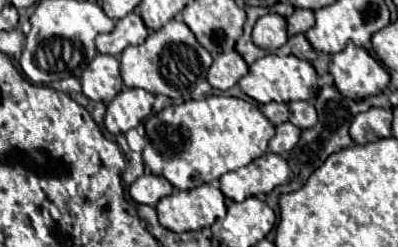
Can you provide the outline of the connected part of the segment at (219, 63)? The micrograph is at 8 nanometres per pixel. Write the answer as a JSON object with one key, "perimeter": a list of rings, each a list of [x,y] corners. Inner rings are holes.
{"perimeter":[[[230,50],[230,52],[222,52],[212,68],[208,70],[208,82],[212,88],[216,90],[228,90],[232,88],[244,74],[248,72],[248,64],[244,62],[244,58],[236,52],[236,50]]]}

